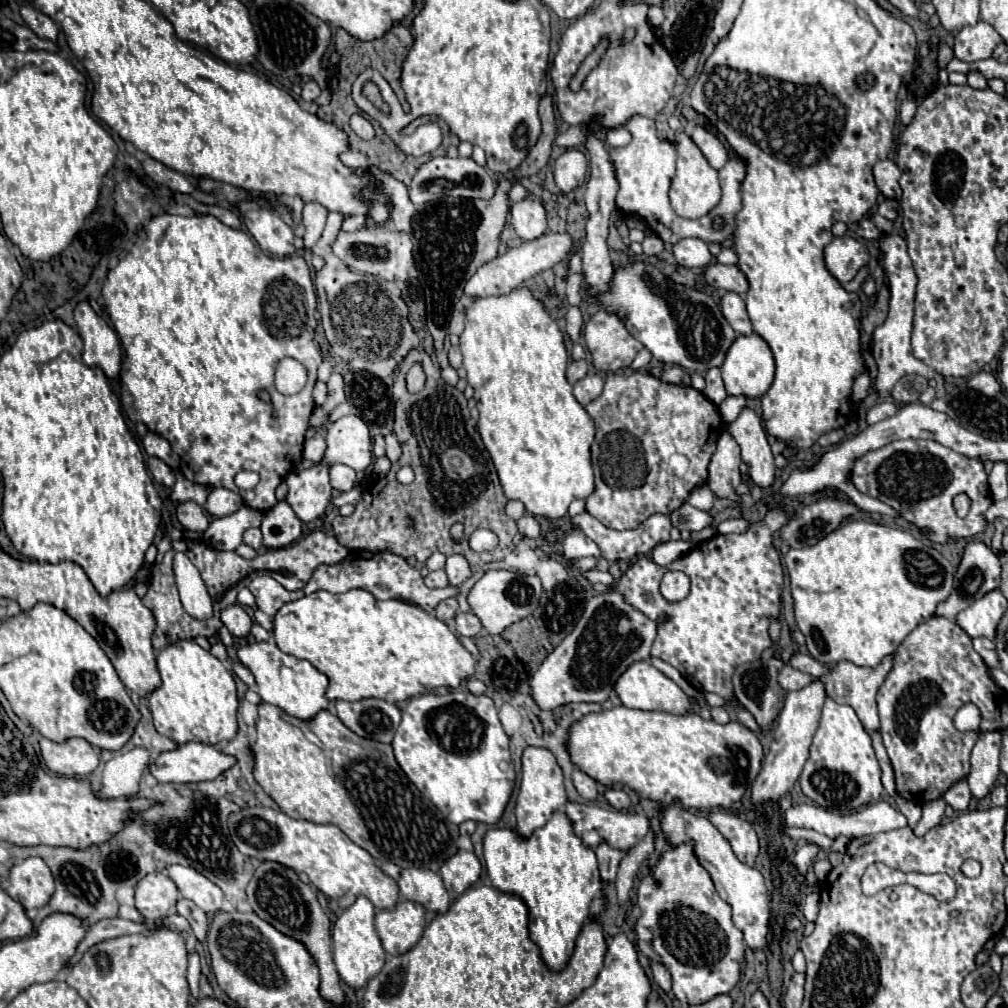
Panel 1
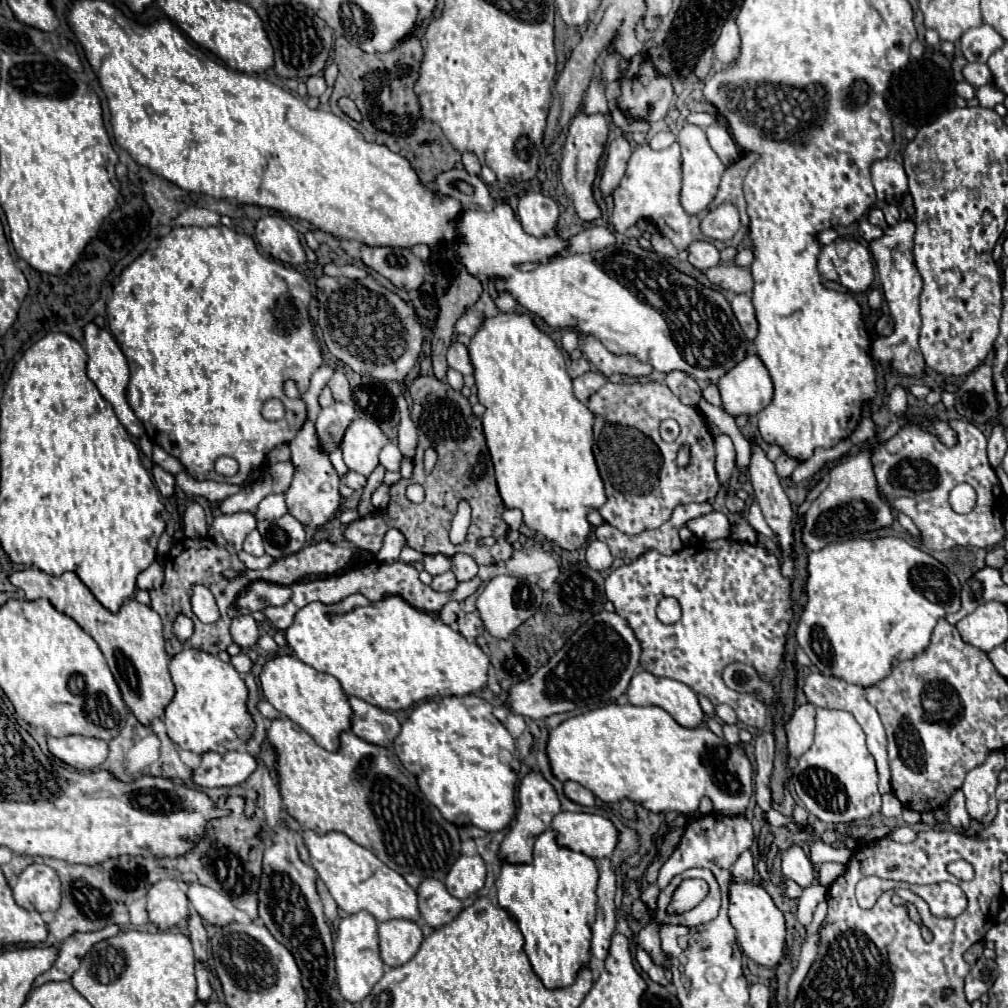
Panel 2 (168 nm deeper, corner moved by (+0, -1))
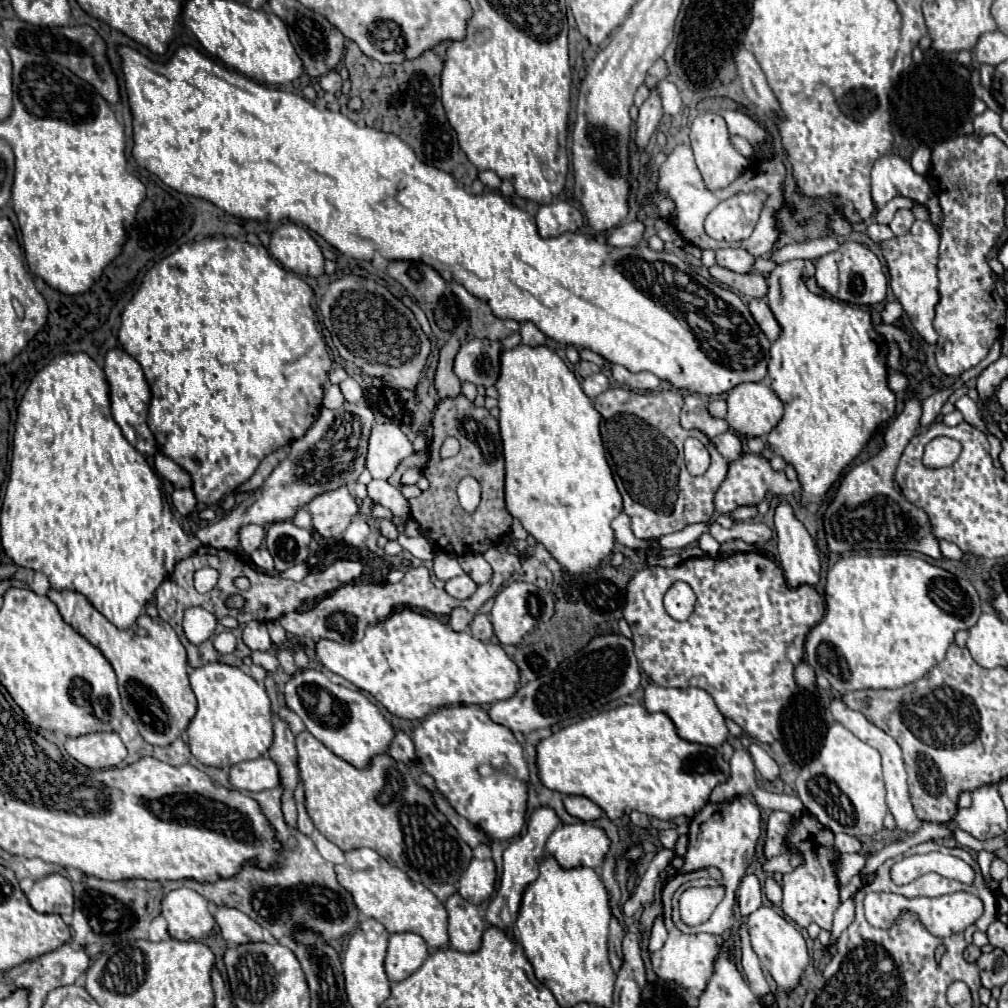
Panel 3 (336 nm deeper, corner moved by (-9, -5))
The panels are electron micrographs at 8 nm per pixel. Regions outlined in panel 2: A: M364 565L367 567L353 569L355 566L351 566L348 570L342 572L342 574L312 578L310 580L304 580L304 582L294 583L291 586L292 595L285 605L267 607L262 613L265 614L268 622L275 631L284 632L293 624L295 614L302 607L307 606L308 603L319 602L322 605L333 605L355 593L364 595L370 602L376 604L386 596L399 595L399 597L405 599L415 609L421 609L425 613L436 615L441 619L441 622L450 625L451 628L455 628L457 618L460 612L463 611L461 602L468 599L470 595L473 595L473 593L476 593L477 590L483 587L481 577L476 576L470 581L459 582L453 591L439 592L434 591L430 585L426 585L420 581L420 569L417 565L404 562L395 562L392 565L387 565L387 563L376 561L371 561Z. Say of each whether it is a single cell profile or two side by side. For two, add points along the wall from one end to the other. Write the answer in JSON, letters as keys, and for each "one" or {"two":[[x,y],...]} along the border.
{"A":{"two":[[460,603],[457,600],[449,600],[437,615]]}}

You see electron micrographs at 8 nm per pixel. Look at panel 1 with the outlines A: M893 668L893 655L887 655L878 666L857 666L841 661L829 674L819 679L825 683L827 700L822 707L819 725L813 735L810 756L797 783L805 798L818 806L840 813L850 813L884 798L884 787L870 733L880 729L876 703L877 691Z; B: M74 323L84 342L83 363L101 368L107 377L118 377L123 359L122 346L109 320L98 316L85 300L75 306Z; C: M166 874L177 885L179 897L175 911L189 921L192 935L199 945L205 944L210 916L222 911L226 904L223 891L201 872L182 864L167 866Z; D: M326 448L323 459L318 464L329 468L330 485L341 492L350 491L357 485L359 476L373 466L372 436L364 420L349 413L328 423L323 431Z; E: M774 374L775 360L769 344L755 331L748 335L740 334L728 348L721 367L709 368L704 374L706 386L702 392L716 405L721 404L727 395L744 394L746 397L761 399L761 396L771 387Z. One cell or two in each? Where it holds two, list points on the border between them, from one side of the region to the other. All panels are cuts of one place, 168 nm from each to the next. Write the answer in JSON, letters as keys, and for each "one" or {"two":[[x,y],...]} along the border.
{"A":{"two":[[828,697],[839,703],[849,705],[856,713],[861,724],[870,732]]},"B":"one","C":{"two":[[181,896],[194,901],[209,914]]},"D":{"two":[[328,467],[336,462],[344,463],[359,475]]},"E":{"two":[[720,367],[720,376],[728,394]]}}

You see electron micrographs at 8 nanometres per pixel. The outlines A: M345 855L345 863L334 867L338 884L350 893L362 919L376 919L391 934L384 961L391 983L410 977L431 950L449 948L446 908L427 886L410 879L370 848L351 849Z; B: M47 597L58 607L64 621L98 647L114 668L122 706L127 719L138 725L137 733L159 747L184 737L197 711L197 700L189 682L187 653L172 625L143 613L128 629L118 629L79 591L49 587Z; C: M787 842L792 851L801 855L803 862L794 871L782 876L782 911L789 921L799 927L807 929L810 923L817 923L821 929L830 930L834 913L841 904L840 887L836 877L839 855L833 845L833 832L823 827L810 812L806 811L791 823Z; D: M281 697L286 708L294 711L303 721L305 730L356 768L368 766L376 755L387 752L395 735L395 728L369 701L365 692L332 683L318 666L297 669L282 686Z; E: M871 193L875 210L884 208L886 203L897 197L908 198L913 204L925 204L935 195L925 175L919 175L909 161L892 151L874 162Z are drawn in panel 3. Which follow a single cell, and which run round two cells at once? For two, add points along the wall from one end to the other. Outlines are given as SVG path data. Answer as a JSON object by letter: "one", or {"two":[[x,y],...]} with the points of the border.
{"A":{"two":[[390,933],[402,931],[415,932],[427,944],[430,950]]},"B":"one","C":"one","D":"one","E":"one"}

